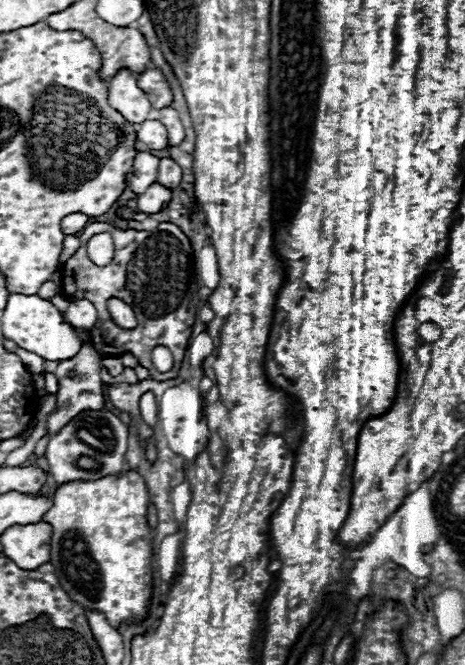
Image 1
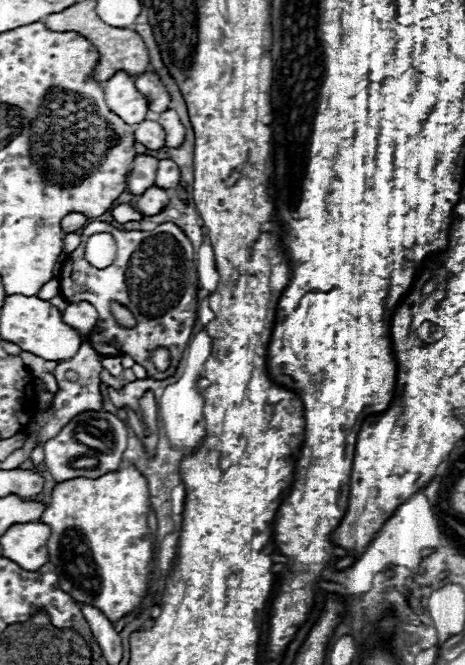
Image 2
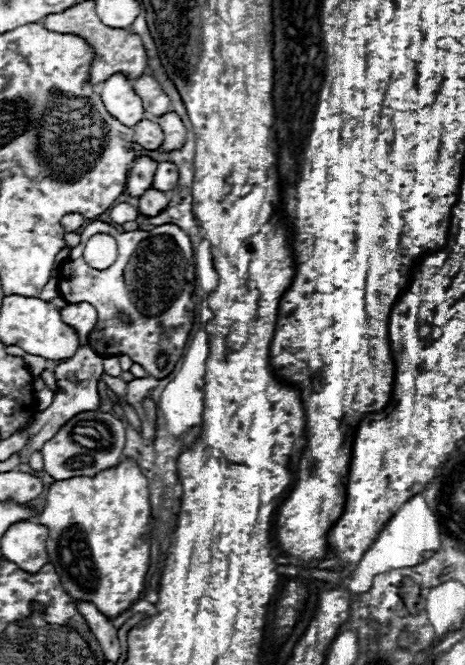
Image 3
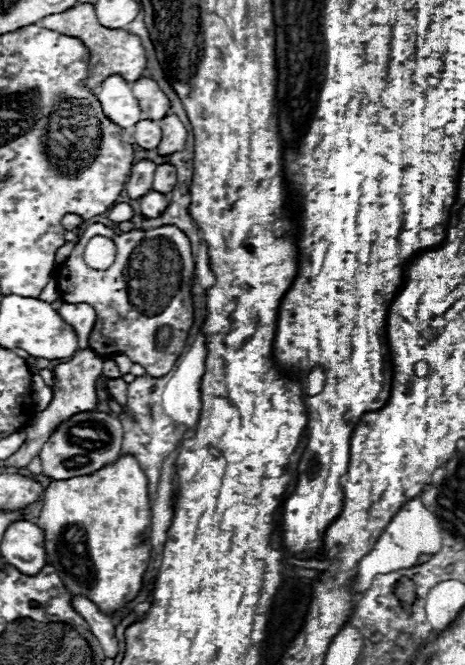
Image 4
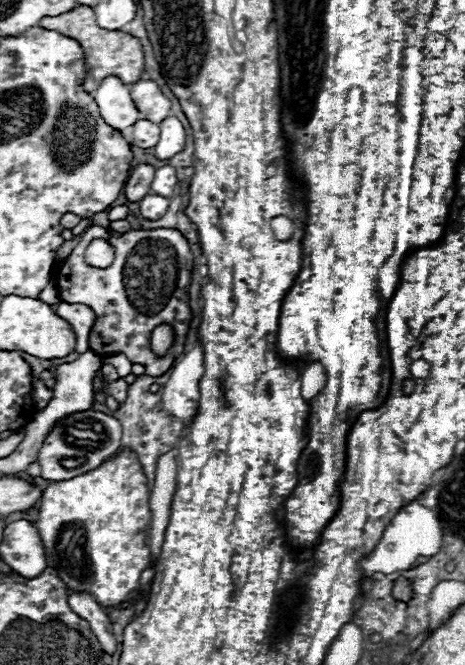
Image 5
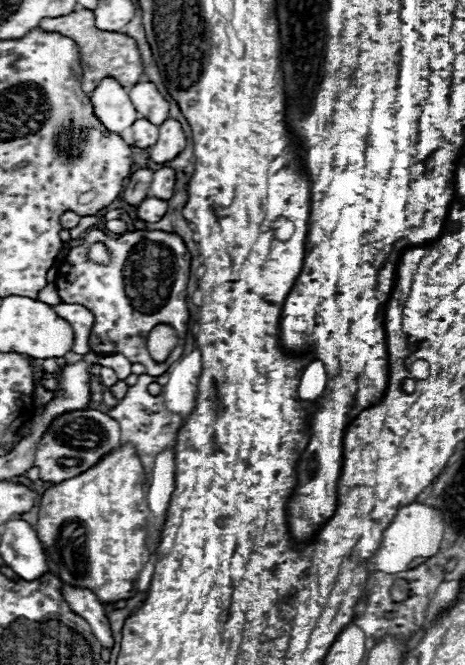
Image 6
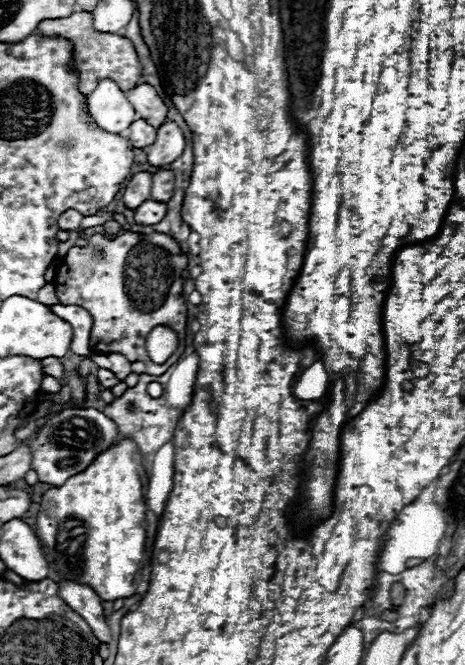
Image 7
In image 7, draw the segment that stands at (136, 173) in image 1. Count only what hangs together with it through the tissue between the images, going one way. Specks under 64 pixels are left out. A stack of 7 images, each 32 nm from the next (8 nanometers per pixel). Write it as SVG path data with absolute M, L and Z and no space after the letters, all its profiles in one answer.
M138 172L130 178L126 190L124 190L124 204L132 210L136 210L146 198L150 198L150 188L152 188L152 174L150 172Z

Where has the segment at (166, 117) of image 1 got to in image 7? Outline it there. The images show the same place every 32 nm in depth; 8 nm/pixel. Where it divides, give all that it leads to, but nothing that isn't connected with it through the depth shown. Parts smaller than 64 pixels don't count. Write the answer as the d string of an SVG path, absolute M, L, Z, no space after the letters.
M166 120L160 128L158 128L158 138L152 146L148 146L148 162L152 166L158 168L166 168L170 162L174 162L174 158L178 158L178 154L182 154L184 150L184 134L180 130L180 126L172 120Z

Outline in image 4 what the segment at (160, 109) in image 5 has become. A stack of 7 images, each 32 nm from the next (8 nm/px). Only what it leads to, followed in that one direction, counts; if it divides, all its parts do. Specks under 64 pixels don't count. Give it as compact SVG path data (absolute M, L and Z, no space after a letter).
M138 78L136 82L132 82L132 90L142 106L142 112L150 120L158 120L162 118L162 114L170 112L168 96L160 90L158 82L154 82L152 78Z

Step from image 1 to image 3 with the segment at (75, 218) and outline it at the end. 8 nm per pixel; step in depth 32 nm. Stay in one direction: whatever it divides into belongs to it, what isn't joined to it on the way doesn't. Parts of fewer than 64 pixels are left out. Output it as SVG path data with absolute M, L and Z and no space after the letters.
M66 214L66 216L62 218L62 228L64 228L66 232L76 232L78 228L84 226L84 222L86 222L86 218L84 218L82 214Z

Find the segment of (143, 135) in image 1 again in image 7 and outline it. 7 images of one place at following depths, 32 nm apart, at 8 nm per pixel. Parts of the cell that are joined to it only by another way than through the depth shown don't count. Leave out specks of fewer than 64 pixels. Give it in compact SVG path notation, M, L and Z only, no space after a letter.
M134 120L130 124L130 140L132 140L132 146L134 148L146 148L146 146L154 144L156 132L158 132L158 128L150 126L146 120Z

